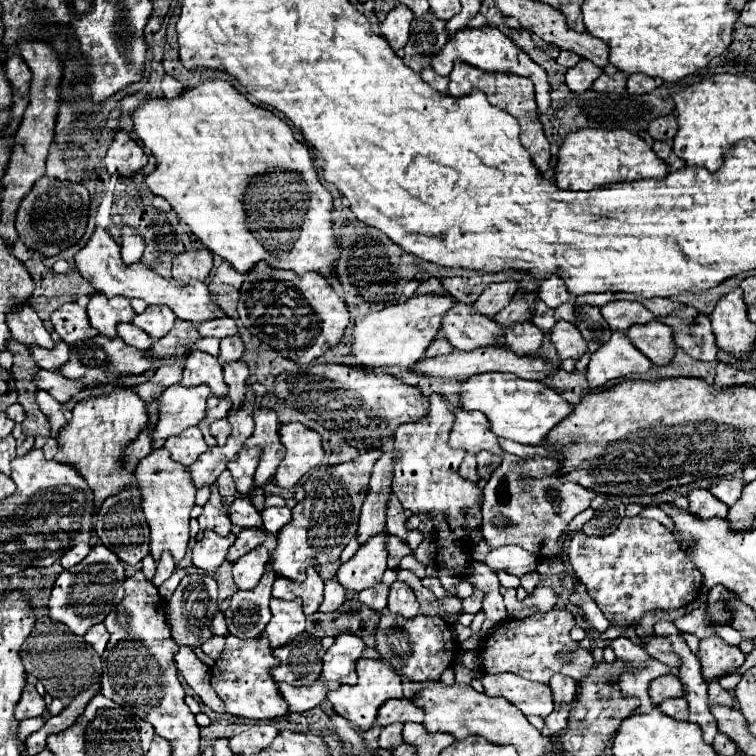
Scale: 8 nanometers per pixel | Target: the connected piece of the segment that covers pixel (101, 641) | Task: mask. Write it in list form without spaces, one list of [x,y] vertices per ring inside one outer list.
[[[96,624],[96,628],[90,628],[84,636],[84,640],[88,640],[88,644],[92,644],[92,648],[102,656],[106,642],[108,642],[108,632],[104,628],[104,624]]]

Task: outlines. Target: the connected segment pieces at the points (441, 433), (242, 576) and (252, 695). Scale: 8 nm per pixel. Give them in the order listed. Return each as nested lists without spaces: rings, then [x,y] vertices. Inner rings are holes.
[[[430,394],[430,412],[426,418],[412,422],[412,424],[402,424],[396,434],[394,434],[394,448],[400,452],[400,460],[394,466],[394,482],[392,482],[392,490],[398,496],[398,500],[402,502],[404,508],[412,510],[412,512],[430,512],[434,516],[434,531],[436,533],[436,564],[442,568],[448,568],[450,574],[458,576],[458,574],[466,574],[468,566],[470,566],[470,544],[468,544],[468,536],[470,530],[474,526],[480,526],[482,516],[478,510],[478,500],[480,500],[480,488],[464,478],[460,478],[458,468],[462,464],[462,458],[466,456],[464,450],[460,448],[450,448],[448,446],[448,436],[454,424],[454,412],[448,406],[450,402],[442,396],[442,394]]]
[[[266,546],[254,548],[252,552],[244,554],[238,562],[234,562],[234,582],[240,590],[256,588],[260,576],[264,574],[264,566],[270,560],[270,552]]]
[[[226,636],[224,652],[212,666],[210,680],[212,688],[222,698],[226,712],[252,720],[270,720],[288,714],[288,704],[284,704],[284,698],[280,696],[280,690],[276,688],[276,682],[270,674],[276,664],[280,664],[280,660],[272,656],[272,648],[266,636],[260,636],[256,640],[240,640],[236,636]]]

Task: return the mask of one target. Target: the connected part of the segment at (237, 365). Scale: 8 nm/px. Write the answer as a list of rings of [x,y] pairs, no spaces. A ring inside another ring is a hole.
[[[242,360],[226,362],[224,364],[224,382],[228,384],[228,398],[232,400],[232,408],[240,408],[246,400],[246,388],[248,388],[248,366]]]

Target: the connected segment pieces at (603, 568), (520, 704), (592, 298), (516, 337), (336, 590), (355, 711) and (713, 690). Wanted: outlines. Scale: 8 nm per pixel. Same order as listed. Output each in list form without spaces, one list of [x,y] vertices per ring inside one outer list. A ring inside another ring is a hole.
[[[624,518],[608,536],[574,532],[568,540],[568,562],[588,588],[602,614],[618,626],[630,626],[654,610],[676,610],[694,602],[702,592],[702,576],[676,546],[672,534],[656,520]]]
[[[482,674],[484,692],[488,696],[502,696],[512,702],[522,714],[546,718],[554,710],[550,686],[524,680],[516,674]]]
[[[598,292],[598,294],[582,294],[580,296],[580,304],[588,302],[588,304],[594,304],[594,306],[604,306],[608,304],[610,300],[614,300],[614,292]]]
[[[532,322],[514,324],[506,336],[508,348],[520,356],[534,356],[542,346],[542,340],[544,340],[544,332]]]
[[[336,576],[334,578],[328,578],[326,582],[324,582],[324,586],[326,586],[326,592],[324,592],[324,602],[320,604],[320,612],[334,612],[346,598],[344,598],[344,588],[340,588],[340,582],[336,580]]]
[[[360,658],[358,664],[356,664],[356,672],[358,672],[358,684],[354,684],[354,686],[342,686],[336,692],[330,692],[328,700],[332,702],[334,710],[340,716],[348,718],[360,732],[366,732],[366,730],[372,728],[374,718],[378,714],[378,708],[386,700],[390,700],[390,698],[402,698],[402,680],[400,680],[400,676],[388,664],[384,664],[380,660]]]
[[[712,682],[708,686],[708,704],[722,704],[722,706],[734,706],[734,698],[730,692],[726,692],[718,682]]]

